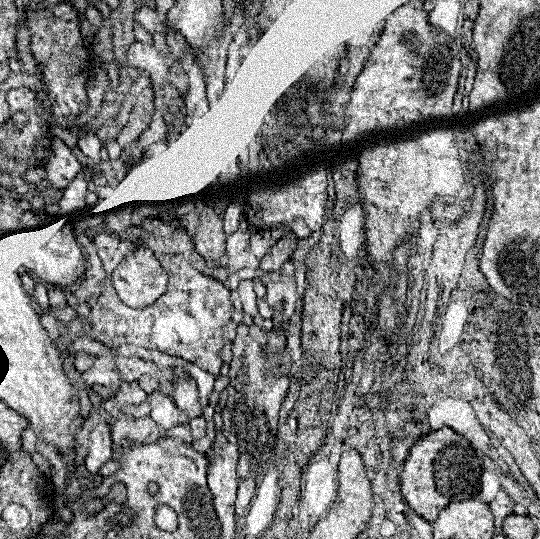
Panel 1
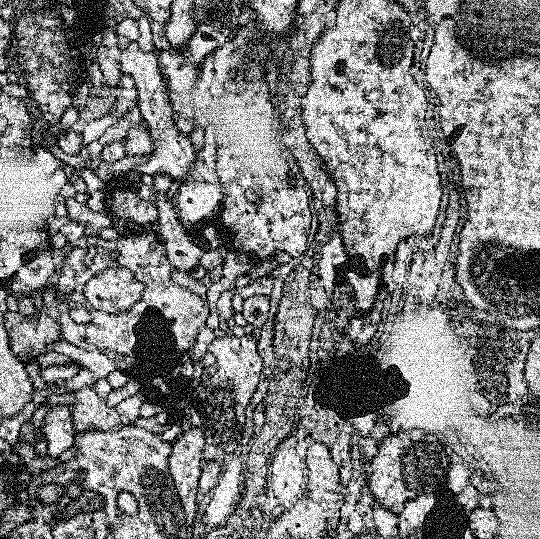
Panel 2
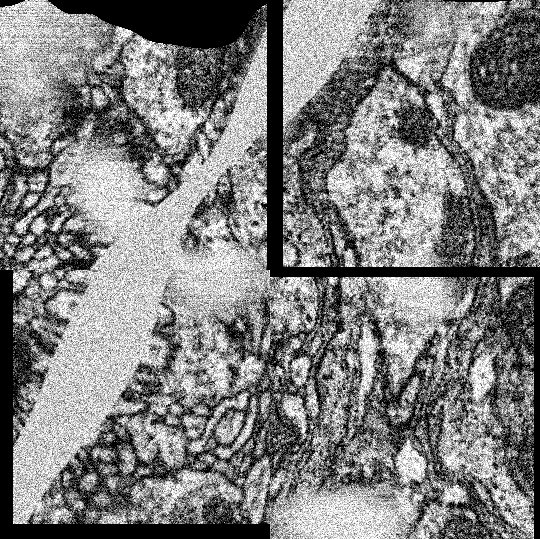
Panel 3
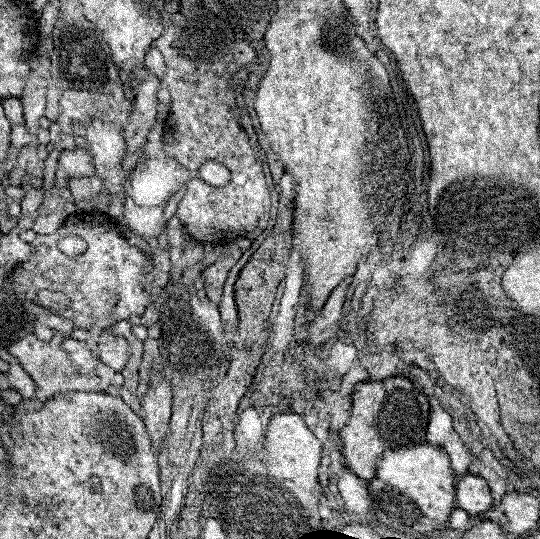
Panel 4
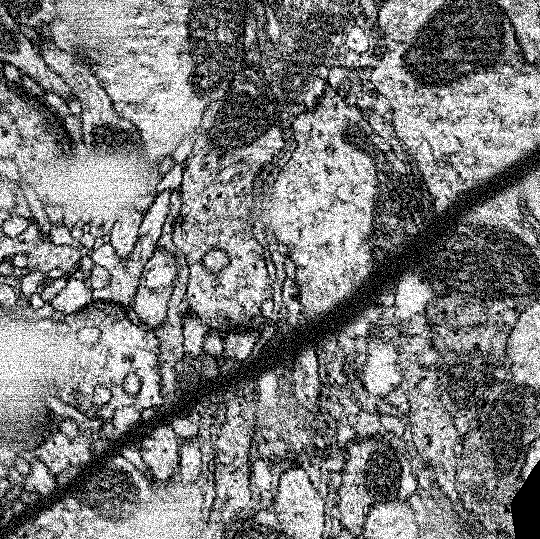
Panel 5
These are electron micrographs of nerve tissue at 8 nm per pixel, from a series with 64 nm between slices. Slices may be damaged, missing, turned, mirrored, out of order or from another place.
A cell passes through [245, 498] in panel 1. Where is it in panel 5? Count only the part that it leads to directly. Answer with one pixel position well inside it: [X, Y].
[191, 453]

